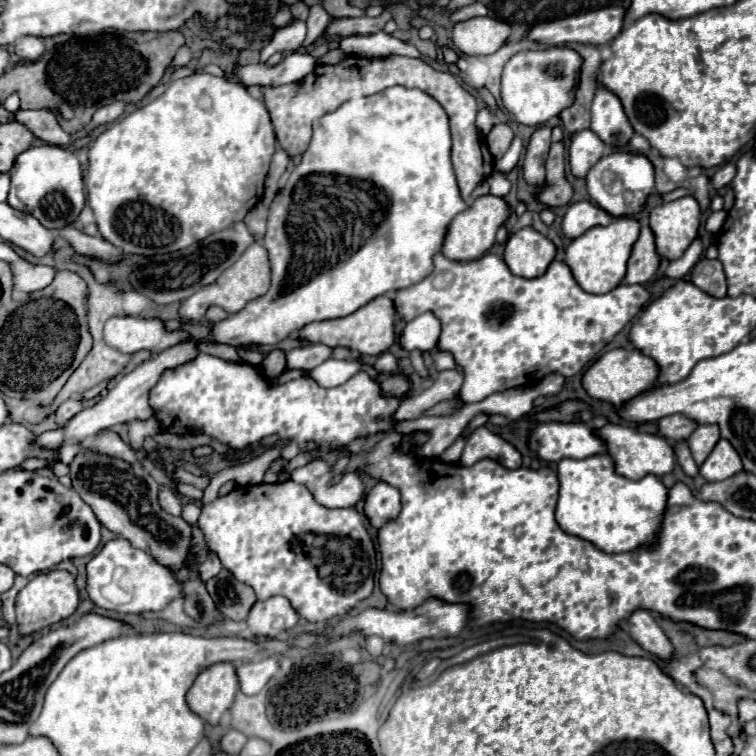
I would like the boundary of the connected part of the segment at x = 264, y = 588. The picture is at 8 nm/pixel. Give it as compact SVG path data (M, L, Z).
M292 480L234 488L230 494L202 506L198 528L208 548L220 556L222 566L244 584L250 584L258 600L286 596L308 622L326 622L336 616L346 616L356 602L372 594L376 550L362 516L354 508L330 510L320 506L306 486L294 484Z

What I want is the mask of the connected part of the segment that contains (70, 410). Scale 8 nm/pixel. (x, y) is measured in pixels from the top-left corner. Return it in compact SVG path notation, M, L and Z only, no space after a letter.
M68 398L60 404L60 408L56 410L56 422L58 424L66 424L66 420L70 420L74 414L78 414L80 410L84 408L82 400L76 400L76 398Z

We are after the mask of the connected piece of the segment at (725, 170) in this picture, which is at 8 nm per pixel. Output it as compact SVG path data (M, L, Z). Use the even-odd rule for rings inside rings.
M726 162L714 176L712 176L712 186L718 190L718 188L724 188L732 182L732 178L736 176L736 166L732 162Z

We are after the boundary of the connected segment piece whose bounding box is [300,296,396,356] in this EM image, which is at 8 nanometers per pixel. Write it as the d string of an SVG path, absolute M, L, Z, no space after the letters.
M378 296L370 304L362 306L360 310L356 310L350 316L308 324L306 328L302 328L300 338L310 340L310 342L322 342L322 344L326 344L330 348L348 346L348 348L354 348L356 352L364 354L364 356L378 356L378 354L386 352L394 344L394 338L396 338L396 332L394 332L394 316L396 316L396 310L394 310L392 298Z

